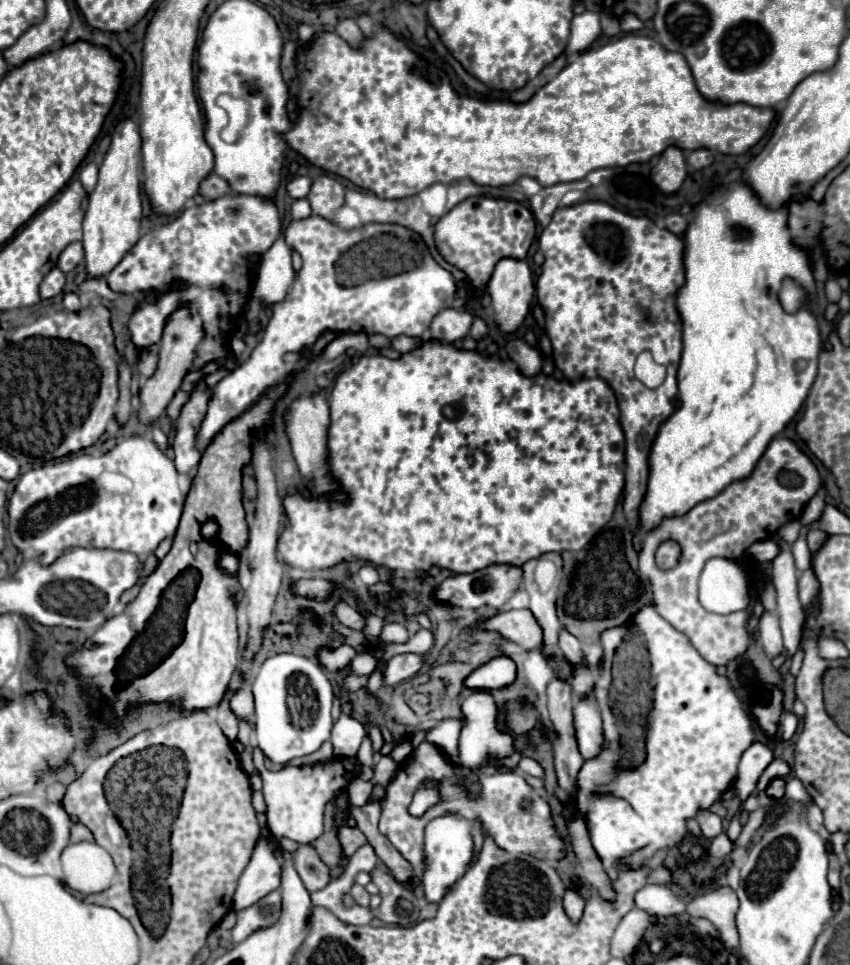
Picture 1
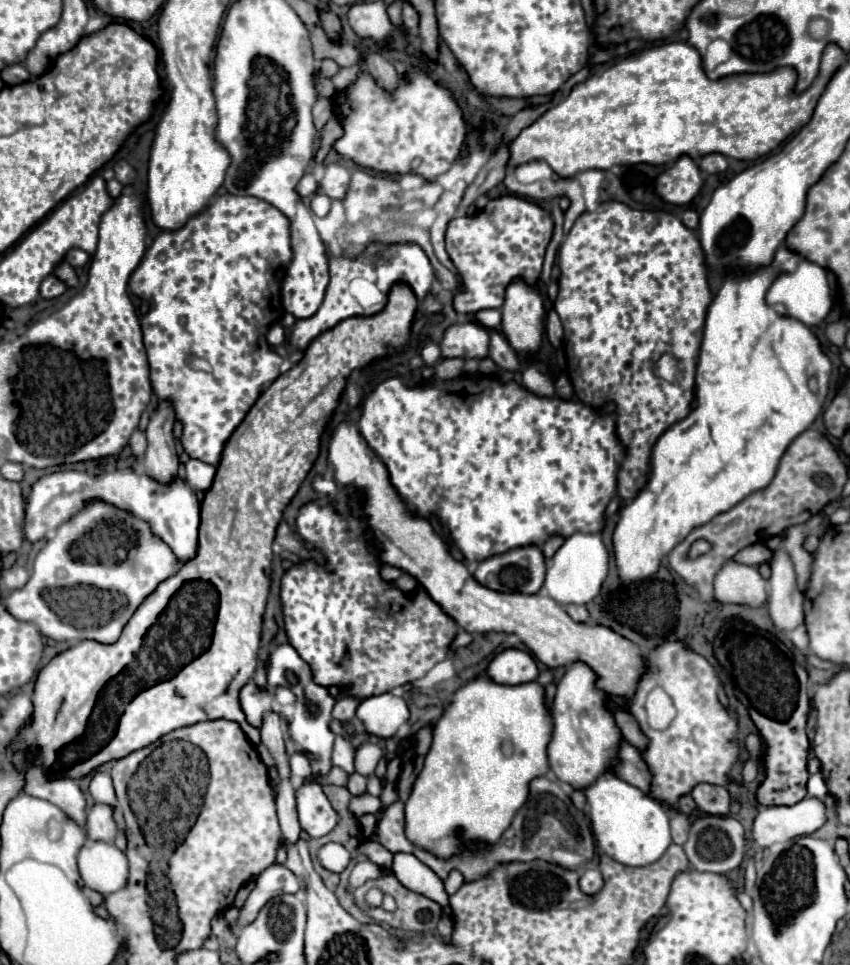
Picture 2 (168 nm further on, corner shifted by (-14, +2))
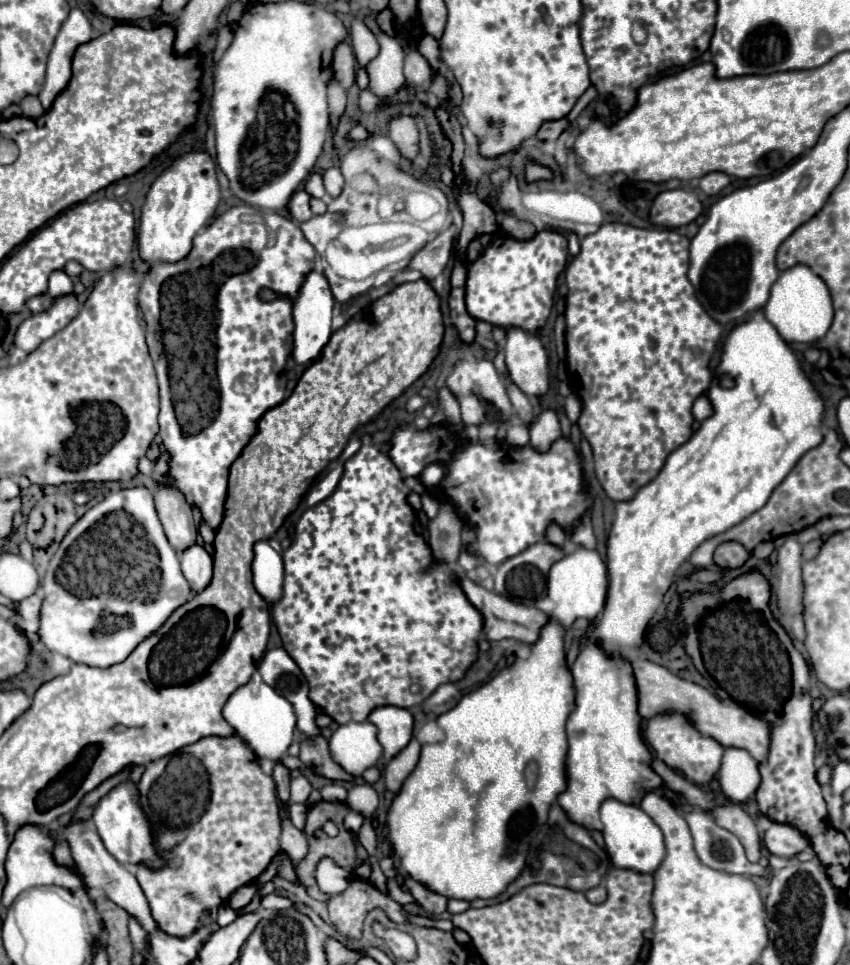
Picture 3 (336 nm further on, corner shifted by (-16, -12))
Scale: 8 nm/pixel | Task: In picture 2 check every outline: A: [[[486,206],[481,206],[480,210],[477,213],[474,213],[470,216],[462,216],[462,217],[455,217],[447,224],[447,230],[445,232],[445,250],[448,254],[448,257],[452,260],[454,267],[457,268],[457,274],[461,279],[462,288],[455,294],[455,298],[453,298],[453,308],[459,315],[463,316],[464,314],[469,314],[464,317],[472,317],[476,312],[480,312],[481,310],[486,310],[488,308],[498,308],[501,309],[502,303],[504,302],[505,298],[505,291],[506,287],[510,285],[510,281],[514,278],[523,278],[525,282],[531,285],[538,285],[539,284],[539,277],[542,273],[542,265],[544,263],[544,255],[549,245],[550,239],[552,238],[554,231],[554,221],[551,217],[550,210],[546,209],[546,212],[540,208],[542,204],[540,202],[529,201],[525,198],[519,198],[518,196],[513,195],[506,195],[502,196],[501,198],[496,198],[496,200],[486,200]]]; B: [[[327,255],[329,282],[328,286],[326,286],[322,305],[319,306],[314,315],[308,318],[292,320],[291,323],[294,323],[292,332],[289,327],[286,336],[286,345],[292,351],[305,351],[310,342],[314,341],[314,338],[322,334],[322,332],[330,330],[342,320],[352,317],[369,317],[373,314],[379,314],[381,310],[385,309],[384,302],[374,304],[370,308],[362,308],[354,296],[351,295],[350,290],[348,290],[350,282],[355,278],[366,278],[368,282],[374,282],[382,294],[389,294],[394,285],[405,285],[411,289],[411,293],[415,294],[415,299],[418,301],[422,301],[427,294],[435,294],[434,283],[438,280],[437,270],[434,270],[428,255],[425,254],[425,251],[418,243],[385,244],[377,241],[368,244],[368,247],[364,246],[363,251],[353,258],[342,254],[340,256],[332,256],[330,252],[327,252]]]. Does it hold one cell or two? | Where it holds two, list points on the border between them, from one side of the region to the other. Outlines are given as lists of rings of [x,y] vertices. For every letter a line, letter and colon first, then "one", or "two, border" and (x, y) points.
A: one
B: one

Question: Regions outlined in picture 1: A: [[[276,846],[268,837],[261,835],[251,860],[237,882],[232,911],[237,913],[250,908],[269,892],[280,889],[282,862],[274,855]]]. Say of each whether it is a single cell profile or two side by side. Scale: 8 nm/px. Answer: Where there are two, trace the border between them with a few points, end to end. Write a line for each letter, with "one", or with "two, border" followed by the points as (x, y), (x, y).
A: one

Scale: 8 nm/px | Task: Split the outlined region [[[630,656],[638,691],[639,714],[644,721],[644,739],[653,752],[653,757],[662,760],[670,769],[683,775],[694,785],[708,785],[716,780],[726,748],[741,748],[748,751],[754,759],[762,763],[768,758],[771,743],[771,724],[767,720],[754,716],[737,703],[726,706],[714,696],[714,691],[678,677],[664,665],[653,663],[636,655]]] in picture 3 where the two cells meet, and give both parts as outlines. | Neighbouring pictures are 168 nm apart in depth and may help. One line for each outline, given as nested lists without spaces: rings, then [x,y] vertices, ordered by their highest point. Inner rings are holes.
[[[636,655],[630,656],[638,691],[639,714],[643,721],[656,716],[675,712],[685,718],[702,736],[716,740],[726,748],[741,748],[748,751],[754,759],[762,763],[768,758],[771,743],[771,724],[767,720],[754,716],[737,703],[726,706],[714,696],[714,691],[678,677],[664,665],[653,663]]]
[[[675,712],[662,714],[645,721],[643,730],[645,743],[649,745],[653,757],[662,760],[670,769],[677,771],[694,785],[708,785],[716,780],[725,748],[716,743],[716,740],[697,732],[688,718]]]

